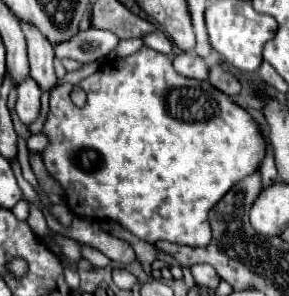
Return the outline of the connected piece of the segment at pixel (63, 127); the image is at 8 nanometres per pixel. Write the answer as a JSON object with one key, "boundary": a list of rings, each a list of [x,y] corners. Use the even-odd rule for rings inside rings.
{"boundary":[[[142,47],[138,53],[128,55],[124,59],[112,59],[106,61],[106,67],[102,65],[94,75],[86,77],[80,81],[80,87],[86,91],[86,105],[84,107],[76,107],[70,101],[70,91],[72,85],[64,83],[60,87],[56,87],[50,93],[50,115],[44,123],[44,133],[50,137],[50,147],[46,151],[42,151],[42,159],[46,163],[46,169],[60,181],[60,185],[66,191],[66,201],[68,207],[74,215],[78,217],[90,217],[90,219],[116,219],[124,229],[128,229],[130,233],[134,233],[136,237],[140,237],[142,241],[148,243],[156,243],[156,241],[170,241],[176,245],[188,245],[188,247],[206,247],[206,243],[212,241],[212,233],[210,233],[210,223],[208,223],[208,213],[210,209],[222,199],[222,195],[226,195],[230,191],[230,187],[234,187],[238,181],[242,181],[244,177],[256,173],[266,157],[266,139],[262,135],[260,125],[252,119],[252,115],[236,105],[226,93],[218,91],[216,87],[212,87],[212,83],[208,81],[198,81],[198,79],[188,79],[184,75],[178,75],[170,63],[170,57],[164,53],[158,53],[150,47]]]}

